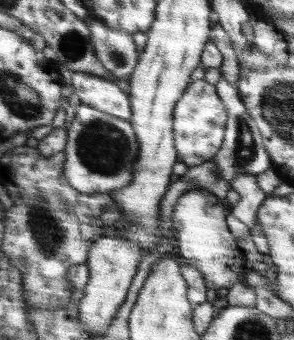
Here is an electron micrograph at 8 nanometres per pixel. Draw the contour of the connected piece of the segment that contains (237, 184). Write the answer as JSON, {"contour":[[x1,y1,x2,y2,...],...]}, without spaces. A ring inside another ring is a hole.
{"contour":[[251,174,240,175,230,187,233,187,240,196,231,213,249,229,253,228,257,222,259,207,269,194,259,188,256,176]]}

